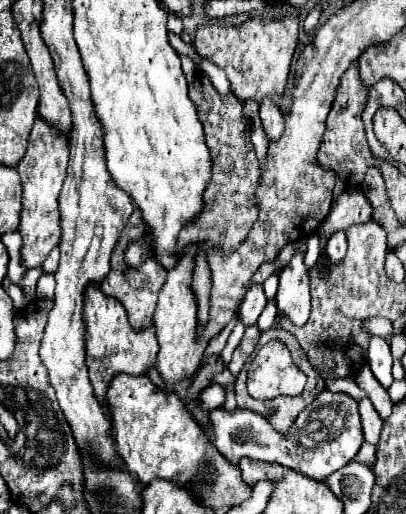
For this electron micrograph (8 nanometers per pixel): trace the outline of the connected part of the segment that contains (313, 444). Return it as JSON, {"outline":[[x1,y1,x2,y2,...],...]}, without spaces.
{"outline":[[323,390,315,402,297,416,287,434,279,434,261,414,251,410,235,408,233,412,227,412,225,408,215,408,209,414,215,434,215,448,231,464,239,464,239,458,249,456,253,460,277,462,317,482,325,480,329,474,351,462,363,444,357,402,347,394,333,394,329,390]]}

